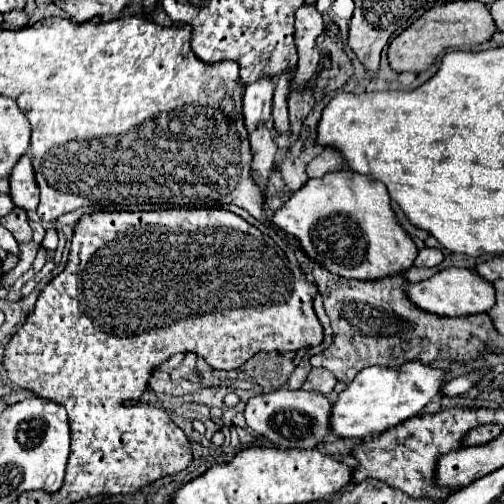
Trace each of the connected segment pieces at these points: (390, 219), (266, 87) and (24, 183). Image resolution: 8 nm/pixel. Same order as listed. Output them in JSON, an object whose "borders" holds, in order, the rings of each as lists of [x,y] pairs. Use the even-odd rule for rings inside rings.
{"borders":[[[[350,170],[328,172],[322,178],[312,178],[302,186],[302,190],[294,192],[282,208],[270,218],[270,222],[284,234],[296,236],[298,248],[308,256],[314,258],[322,268],[330,270],[340,278],[354,278],[354,280],[378,280],[386,276],[396,276],[406,272],[416,260],[416,244],[412,238],[396,224],[394,212],[390,208],[390,196],[382,182],[370,180],[360,174],[352,174]]],[[[260,78],[252,82],[244,90],[244,120],[246,128],[254,130],[260,122],[266,122],[272,114],[272,94],[274,94],[274,80]]],[[[24,154],[10,172],[10,196],[18,208],[36,210],[38,206],[38,184],[30,166],[30,154]]]]}

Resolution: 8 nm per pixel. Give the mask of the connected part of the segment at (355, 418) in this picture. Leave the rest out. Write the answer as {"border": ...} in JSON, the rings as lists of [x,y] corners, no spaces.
{"border":[[[408,362],[404,368],[368,366],[356,374],[344,392],[338,394],[330,412],[330,430],[338,438],[366,438],[370,434],[382,434],[416,416],[436,394],[440,394],[442,384],[444,372],[420,362]]]}

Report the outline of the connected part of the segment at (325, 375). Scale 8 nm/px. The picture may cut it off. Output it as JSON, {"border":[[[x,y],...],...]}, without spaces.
{"border":[[[312,368],[312,372],[308,374],[308,380],[302,384],[302,390],[322,392],[328,396],[332,392],[334,384],[336,384],[334,374],[330,374],[328,370],[322,370],[322,368]]]}

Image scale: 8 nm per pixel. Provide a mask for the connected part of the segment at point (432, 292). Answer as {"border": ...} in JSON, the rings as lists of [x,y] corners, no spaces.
{"border":[[[446,268],[434,278],[408,284],[406,288],[408,298],[422,310],[428,310],[438,316],[470,316],[470,314],[480,314],[488,312],[496,304],[496,288],[486,282],[478,272],[468,270],[468,268]]]}

